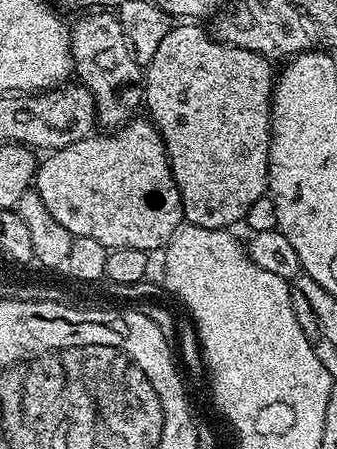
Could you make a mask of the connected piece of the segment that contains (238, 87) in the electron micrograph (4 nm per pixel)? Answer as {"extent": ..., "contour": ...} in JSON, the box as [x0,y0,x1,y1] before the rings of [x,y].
{"extent":[145,22,273,229],"contour":[[[179,22],[165,34],[161,46],[153,53],[153,58],[145,65],[145,112],[155,129],[161,134],[165,144],[169,166],[173,178],[177,182],[177,190],[181,194],[183,207],[183,220],[188,224],[196,224],[202,228],[230,229],[246,217],[249,206],[257,202],[267,192],[267,167],[269,166],[269,146],[271,145],[271,94],[273,91],[273,72],[271,76],[272,61],[257,54],[253,50],[241,50],[232,44],[223,44],[216,40],[210,31],[207,32],[195,22]]]}

